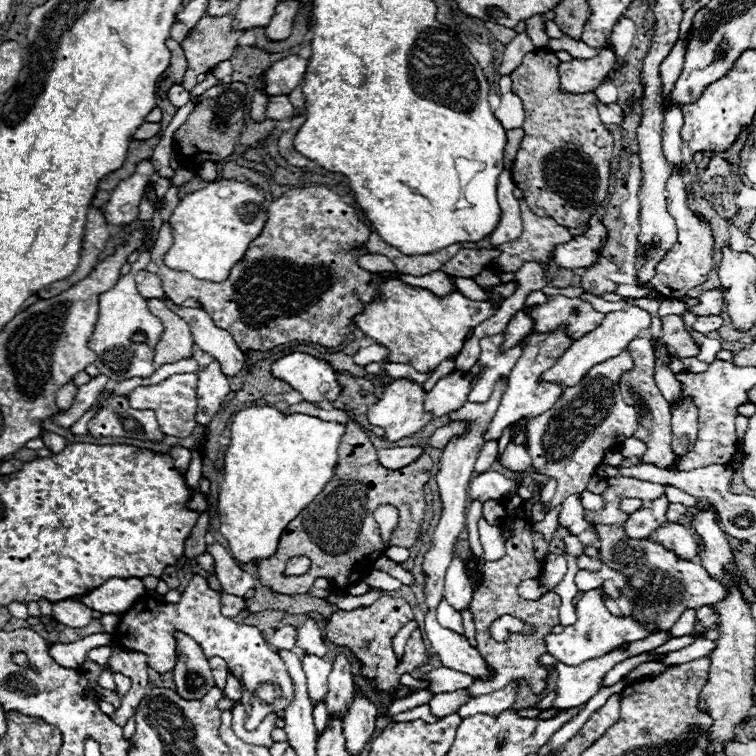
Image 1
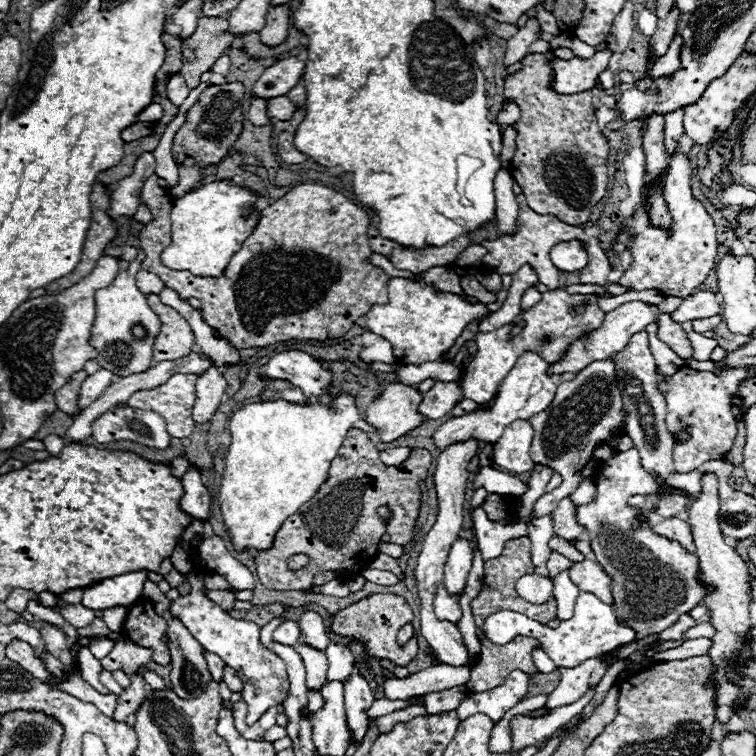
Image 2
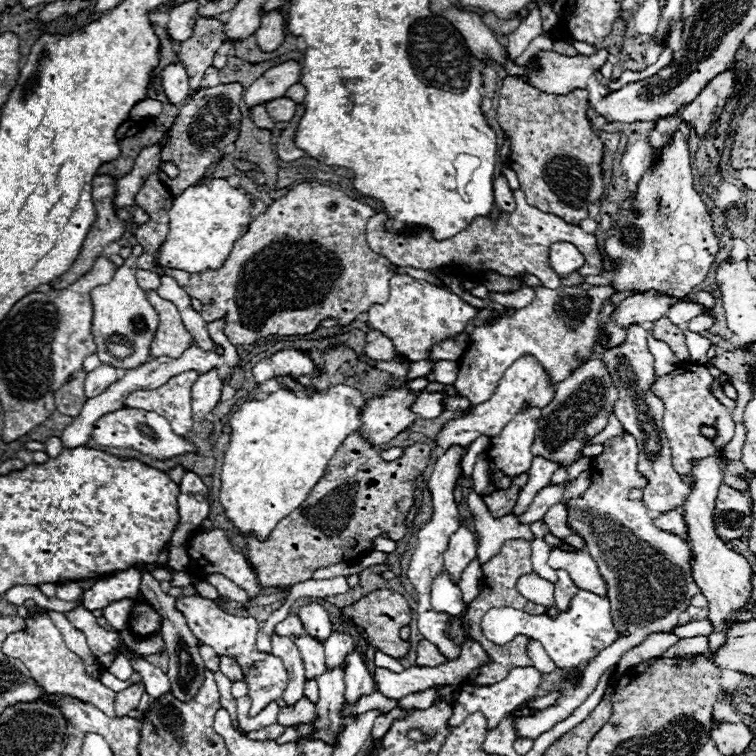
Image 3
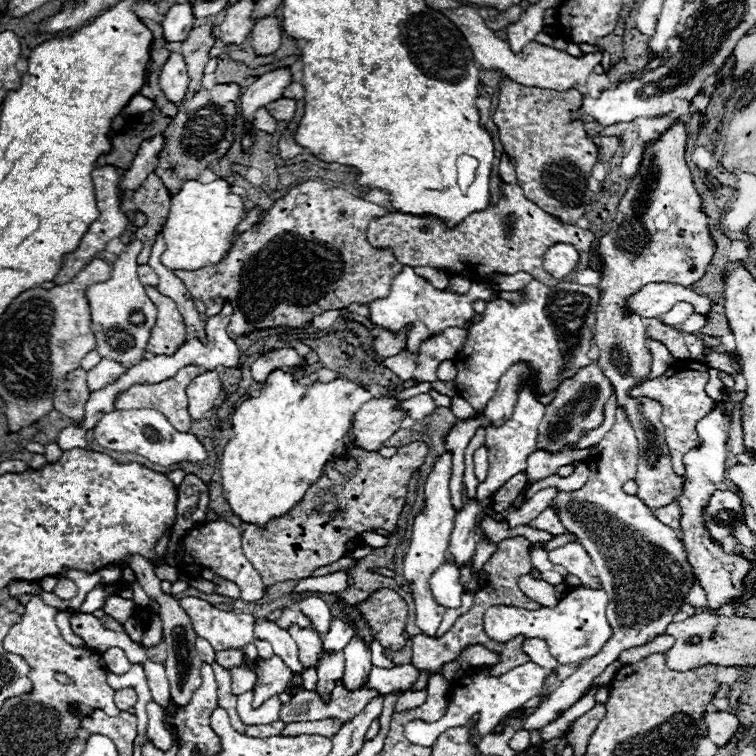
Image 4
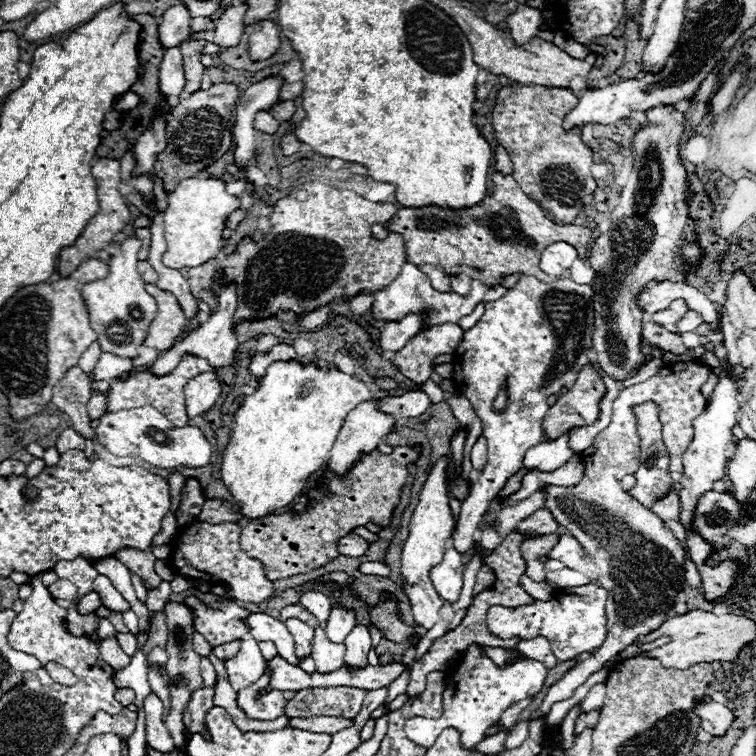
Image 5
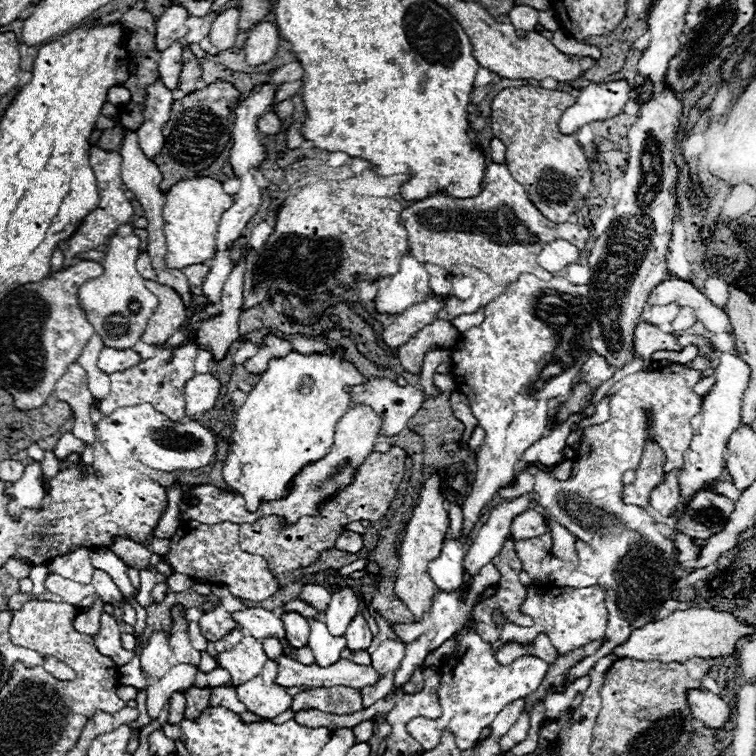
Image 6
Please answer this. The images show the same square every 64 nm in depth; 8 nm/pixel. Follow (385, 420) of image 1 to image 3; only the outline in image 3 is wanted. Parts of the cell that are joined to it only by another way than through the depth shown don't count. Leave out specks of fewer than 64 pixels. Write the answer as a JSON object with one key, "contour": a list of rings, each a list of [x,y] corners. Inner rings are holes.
{"contour":[[[404,386],[390,388],[384,392],[384,396],[372,398],[360,412],[360,436],[374,448],[390,442],[416,420],[416,414],[410,412],[410,404],[414,400],[416,394]]]}

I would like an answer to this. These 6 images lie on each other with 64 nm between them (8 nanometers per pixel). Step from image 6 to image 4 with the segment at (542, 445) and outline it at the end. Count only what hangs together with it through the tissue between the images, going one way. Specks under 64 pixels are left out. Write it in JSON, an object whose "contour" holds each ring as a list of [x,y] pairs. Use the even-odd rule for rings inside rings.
{"contour":[[[564,446],[562,452],[546,452],[546,450],[534,450],[530,456],[528,456],[528,480],[534,482],[534,480],[540,480],[544,476],[550,476],[554,472],[558,472],[560,466],[566,466],[566,464],[572,464],[574,460],[584,460],[588,458],[588,450],[572,450],[568,446]]]}

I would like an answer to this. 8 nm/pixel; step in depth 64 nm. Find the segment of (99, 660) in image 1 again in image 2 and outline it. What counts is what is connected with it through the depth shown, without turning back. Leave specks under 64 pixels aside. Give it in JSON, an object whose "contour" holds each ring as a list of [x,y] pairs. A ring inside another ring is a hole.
{"contour":[[[92,636],[92,642],[90,642],[90,652],[100,660],[104,656],[110,654],[110,650],[114,648],[114,640],[110,640],[108,636]]]}

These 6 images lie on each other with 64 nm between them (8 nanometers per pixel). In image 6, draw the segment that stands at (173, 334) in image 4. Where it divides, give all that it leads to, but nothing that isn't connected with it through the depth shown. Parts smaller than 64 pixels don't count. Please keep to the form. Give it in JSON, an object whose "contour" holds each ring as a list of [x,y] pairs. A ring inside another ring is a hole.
{"contour":[[[144,280],[144,282],[148,290],[152,290],[158,296],[160,302],[152,312],[152,318],[148,320],[148,326],[144,328],[140,340],[144,340],[146,344],[162,346],[180,326],[184,326],[190,310],[184,306],[180,294],[170,286],[158,284],[156,280]]]}

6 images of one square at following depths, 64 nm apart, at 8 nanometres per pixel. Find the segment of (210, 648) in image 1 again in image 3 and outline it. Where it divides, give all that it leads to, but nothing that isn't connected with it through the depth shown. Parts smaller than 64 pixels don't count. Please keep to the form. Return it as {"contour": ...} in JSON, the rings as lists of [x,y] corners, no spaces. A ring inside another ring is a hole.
{"contour":[[[202,596],[178,598],[176,608],[186,616],[186,622],[188,622],[190,630],[194,632],[194,636],[200,642],[212,646],[218,656],[236,658],[236,662],[244,668],[244,676],[248,678],[248,684],[254,688],[254,682],[256,682],[256,690],[248,690],[248,696],[252,698],[252,706],[250,706],[252,716],[258,714],[268,702],[274,702],[274,700],[282,698],[288,674],[286,674],[286,668],[284,668],[284,664],[278,656],[262,654],[262,652],[256,650],[256,634],[258,634],[258,620],[256,618],[226,614],[212,600],[202,598]],[[134,604],[132,612],[130,612],[130,630],[136,634],[136,636],[150,636],[154,632],[160,630],[160,624],[162,624],[162,618],[154,612],[154,608],[150,604]]]}

